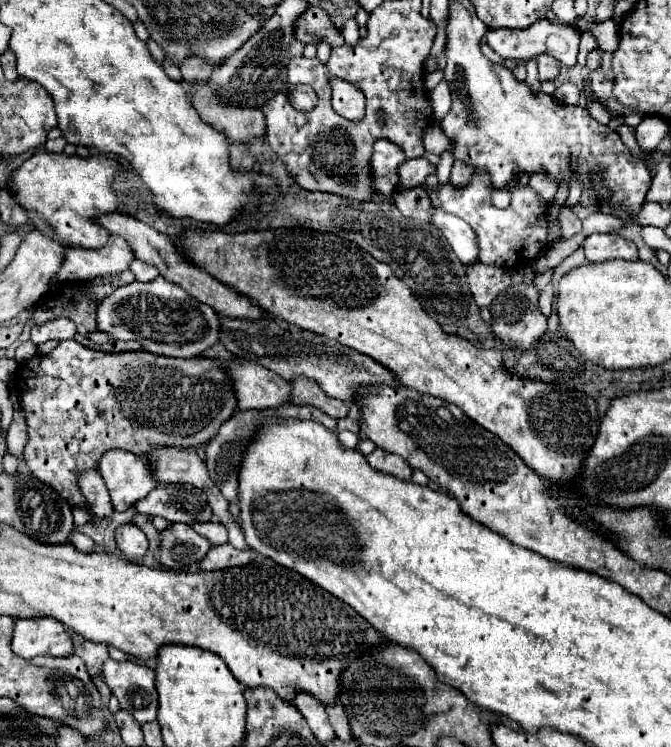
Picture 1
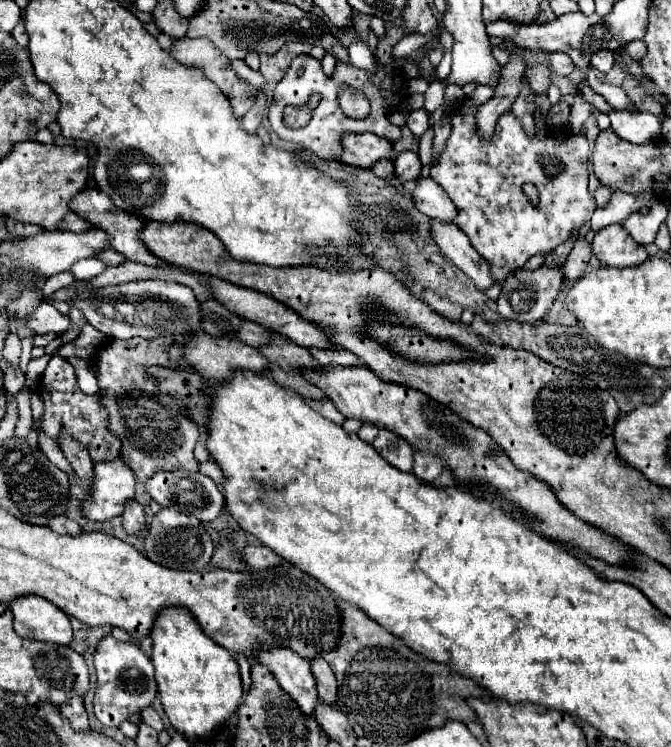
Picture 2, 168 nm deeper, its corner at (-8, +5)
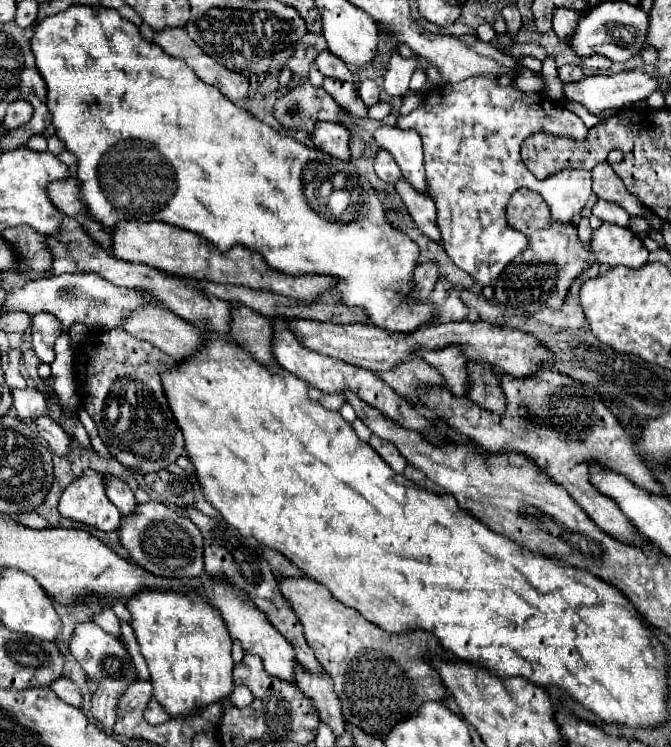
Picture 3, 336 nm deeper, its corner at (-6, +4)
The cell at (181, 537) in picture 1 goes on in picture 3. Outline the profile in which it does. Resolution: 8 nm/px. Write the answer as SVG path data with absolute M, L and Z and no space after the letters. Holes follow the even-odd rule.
M148 501L138 503L130 515L124 515L118 527L120 545L126 547L134 563L156 577L168 579L192 579L204 573L204 555L202 555L202 535L200 529L186 517L180 517L172 507Z

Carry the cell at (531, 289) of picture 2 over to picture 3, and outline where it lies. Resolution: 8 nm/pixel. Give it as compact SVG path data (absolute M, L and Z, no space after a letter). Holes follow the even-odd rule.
M516 191L506 207L506 221L528 237L528 247L512 259L494 283L494 297L512 313L536 313L544 307L560 309L578 275L594 263L592 247L578 239L574 223L558 223L550 217L550 209L534 191Z

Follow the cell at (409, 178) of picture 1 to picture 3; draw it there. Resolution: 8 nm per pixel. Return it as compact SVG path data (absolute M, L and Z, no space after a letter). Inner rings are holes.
M382 149L376 151L376 155L374 155L374 171L386 183L396 183L398 175L402 175L398 171L398 165L394 163L392 155L388 151L382 151Z

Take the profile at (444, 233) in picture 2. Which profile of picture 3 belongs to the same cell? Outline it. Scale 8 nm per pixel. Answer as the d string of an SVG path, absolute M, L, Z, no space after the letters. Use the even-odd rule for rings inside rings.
M398 177L396 193L404 201L408 213L412 215L412 219L416 221L420 231L426 237L430 237L432 241L438 241L438 229L436 229L436 223L434 223L434 215L436 215L434 201L428 195L416 191L404 177Z

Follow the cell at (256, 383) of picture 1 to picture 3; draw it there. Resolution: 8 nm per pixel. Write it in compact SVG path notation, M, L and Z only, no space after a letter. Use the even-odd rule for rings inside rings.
M146 303L144 307L138 307L130 315L126 315L126 319L122 321L122 329L128 335L136 337L136 339L144 339L144 341L152 343L154 347L160 347L162 351L166 351L176 361L180 361L186 355L190 355L196 349L200 349L202 347L202 341L204 341L204 335L194 325L190 325L184 319L180 319L178 315L174 315L166 307L160 307L158 303Z

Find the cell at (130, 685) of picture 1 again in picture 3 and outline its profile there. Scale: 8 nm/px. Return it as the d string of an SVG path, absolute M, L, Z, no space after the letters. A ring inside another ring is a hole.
M90 621L76 625L76 629L70 637L68 649L74 655L74 659L82 665L82 669L92 679L98 681L98 691L92 697L92 715L106 731L112 731L114 719L116 719L118 695L122 695L122 689L126 689L138 677L136 667L132 663L132 657L128 655L128 651L124 649L124 645L116 637L112 637L102 627L98 627L96 623L90 623Z

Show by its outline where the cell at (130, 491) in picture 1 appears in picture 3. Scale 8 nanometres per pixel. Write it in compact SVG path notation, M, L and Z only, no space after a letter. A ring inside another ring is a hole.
M86 469L62 491L58 511L62 517L86 523L106 533L116 531L122 517L118 507L106 497L104 477L92 469Z

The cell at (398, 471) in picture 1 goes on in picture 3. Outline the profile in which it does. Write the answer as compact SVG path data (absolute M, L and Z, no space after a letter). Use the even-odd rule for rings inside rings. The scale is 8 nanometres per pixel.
M372 435L368 443L370 443L370 445L374 447L374 451L378 451L378 455L392 467L394 473L402 473L402 471L404 471L406 459L402 459L402 455L398 453L398 449L396 449L392 443L382 441L382 439L378 439L376 435Z

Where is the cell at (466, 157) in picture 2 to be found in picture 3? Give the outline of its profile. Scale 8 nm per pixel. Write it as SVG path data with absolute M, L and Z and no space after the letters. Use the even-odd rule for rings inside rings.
M490 75L468 77L460 83L440 83L434 85L432 91L424 93L412 113L400 115L396 125L414 129L422 137L424 143L424 167L426 167L426 191L436 203L436 223L442 233L440 245L446 249L454 265L472 275L478 283L490 285L502 269L526 249L526 237L504 221L504 209L514 191L526 187L544 197L550 207L552 219L556 221L572 221L576 213L586 205L592 195L592 173L588 169L564 169L554 175L548 175L544 181L536 179L534 173L526 169L520 159L520 145L526 137L536 131L546 131L554 135L568 135L570 139L582 141L586 139L586 125L578 115L568 111L564 105L554 103L546 97L546 93L522 93L516 87L500 87L498 79Z

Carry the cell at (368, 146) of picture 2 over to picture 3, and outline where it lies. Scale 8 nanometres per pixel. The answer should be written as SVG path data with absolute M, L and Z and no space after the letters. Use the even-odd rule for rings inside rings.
M318 121L314 125L314 131L310 133L310 139L312 139L316 149L326 151L332 157L342 159L342 161L350 159L350 149L348 149L350 135L348 135L348 131L340 123Z

